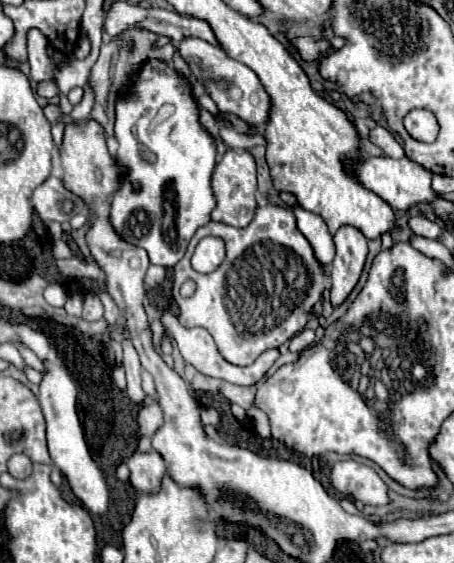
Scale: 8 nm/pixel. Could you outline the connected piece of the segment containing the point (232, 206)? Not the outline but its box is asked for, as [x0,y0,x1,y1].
[211,149,257,227]

